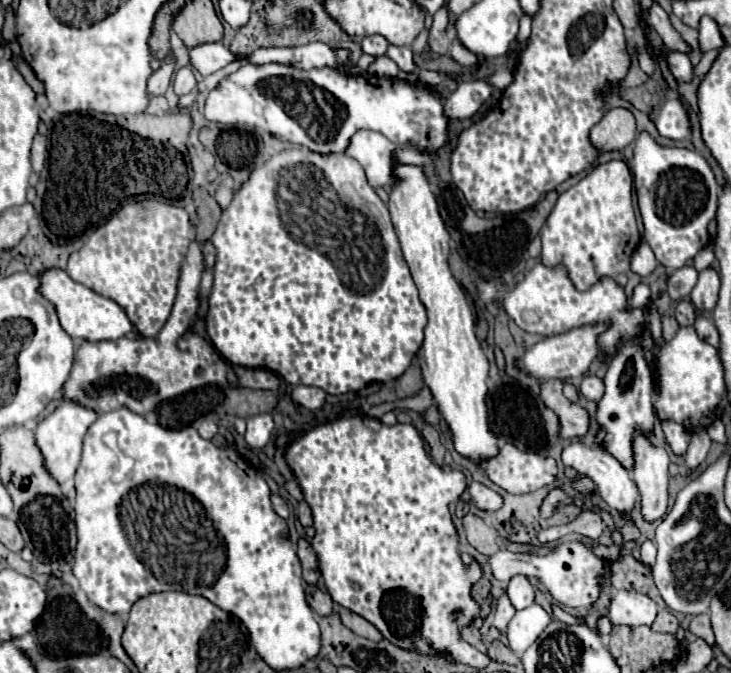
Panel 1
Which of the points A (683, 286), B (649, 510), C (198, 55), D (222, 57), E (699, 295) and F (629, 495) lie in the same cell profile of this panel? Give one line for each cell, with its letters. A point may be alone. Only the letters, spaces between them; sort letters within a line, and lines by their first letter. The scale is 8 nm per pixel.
A
B
C D
E
F

